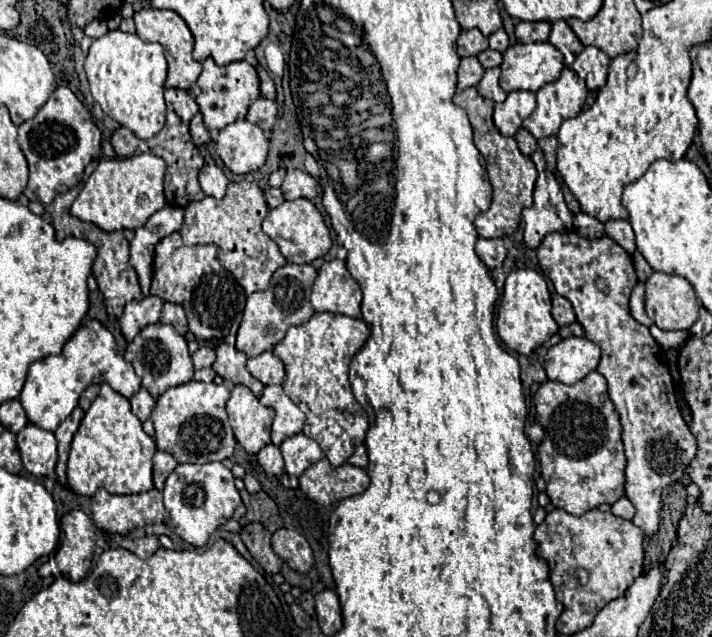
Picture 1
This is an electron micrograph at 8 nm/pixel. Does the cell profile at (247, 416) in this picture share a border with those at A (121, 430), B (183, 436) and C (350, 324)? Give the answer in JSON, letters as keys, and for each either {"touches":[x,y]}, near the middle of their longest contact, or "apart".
{"A":"apart","B":{"touches":[228,416]},"C":"apart"}

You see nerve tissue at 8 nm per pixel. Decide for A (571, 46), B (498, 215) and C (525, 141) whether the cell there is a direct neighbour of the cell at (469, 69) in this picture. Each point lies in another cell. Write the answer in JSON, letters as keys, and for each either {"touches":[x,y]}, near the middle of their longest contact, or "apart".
{"A":"apart","B":{"touches":[466,88]},"C":"apart"}

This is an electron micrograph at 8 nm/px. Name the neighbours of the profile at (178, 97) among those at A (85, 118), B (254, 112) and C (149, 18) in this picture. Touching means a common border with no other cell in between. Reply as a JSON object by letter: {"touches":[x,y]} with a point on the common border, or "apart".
{"A":"apart","B":"apart","C":{"touches":[177,88]}}

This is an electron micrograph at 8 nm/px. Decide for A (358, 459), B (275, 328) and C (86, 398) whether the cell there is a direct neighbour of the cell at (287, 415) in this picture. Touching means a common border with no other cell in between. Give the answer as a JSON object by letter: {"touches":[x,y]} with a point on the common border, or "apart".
{"A":"apart","B":"apart","C":"apart"}

